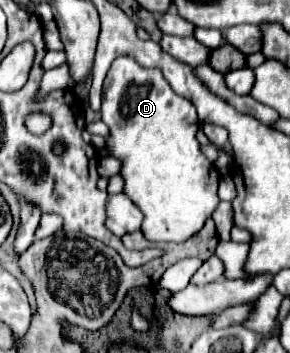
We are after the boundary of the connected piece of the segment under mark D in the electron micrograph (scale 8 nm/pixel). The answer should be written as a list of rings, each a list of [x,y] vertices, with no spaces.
[[[121,56],[109,68],[103,84],[101,120],[109,126],[109,156],[121,162],[119,174],[125,182],[123,194],[127,194],[143,214],[141,232],[145,234],[145,238],[149,242],[185,242],[193,234],[197,234],[207,218],[213,216],[221,200],[217,196],[219,172],[205,158],[205,154],[201,152],[201,144],[195,138],[199,130],[199,118],[193,102],[181,98],[169,86],[169,82],[165,82],[159,70],[141,68],[133,58]]]

